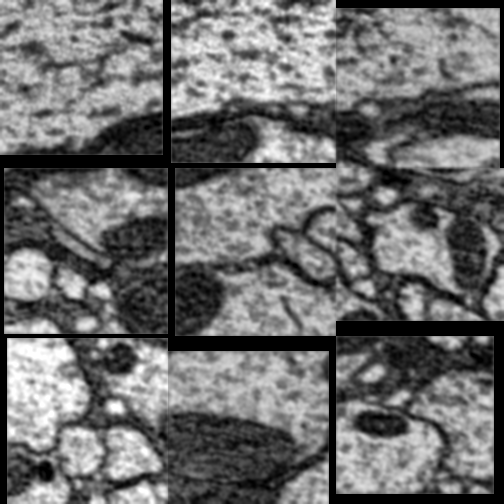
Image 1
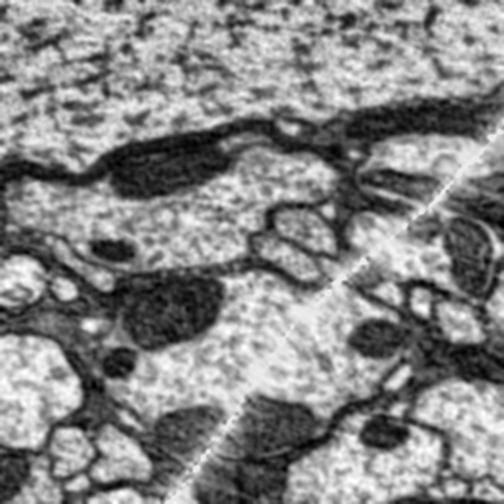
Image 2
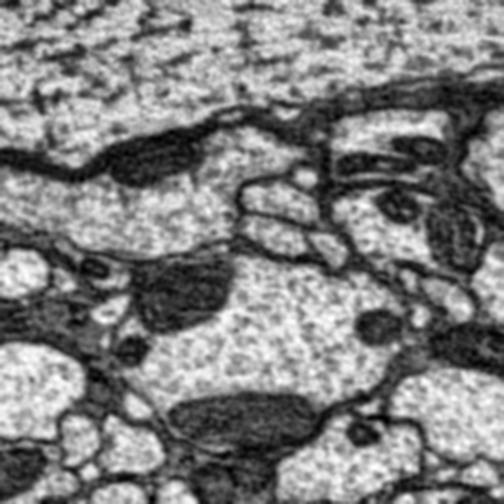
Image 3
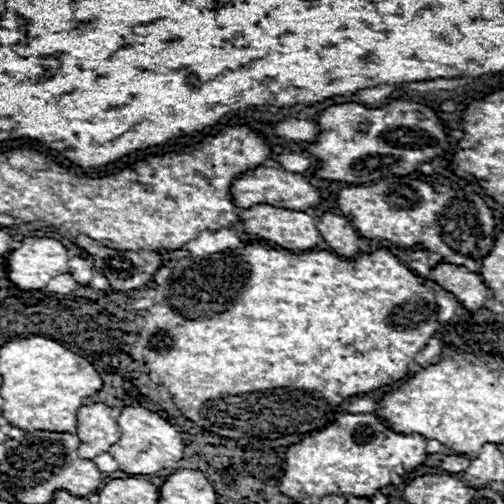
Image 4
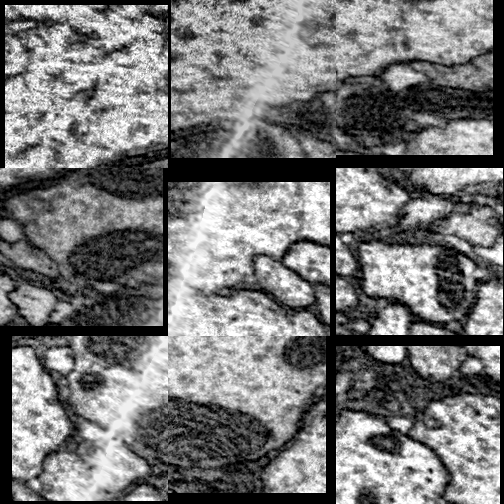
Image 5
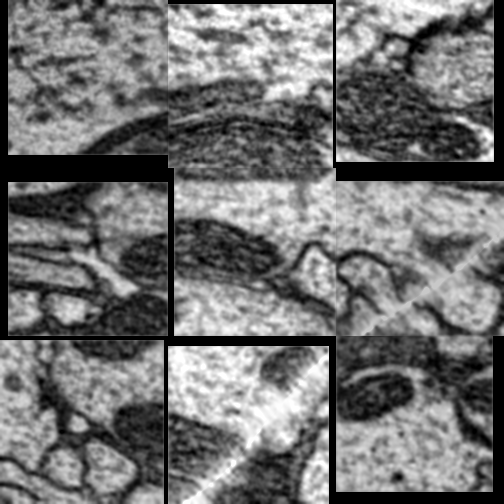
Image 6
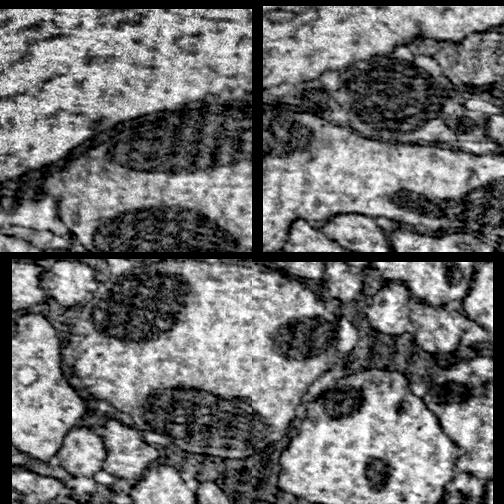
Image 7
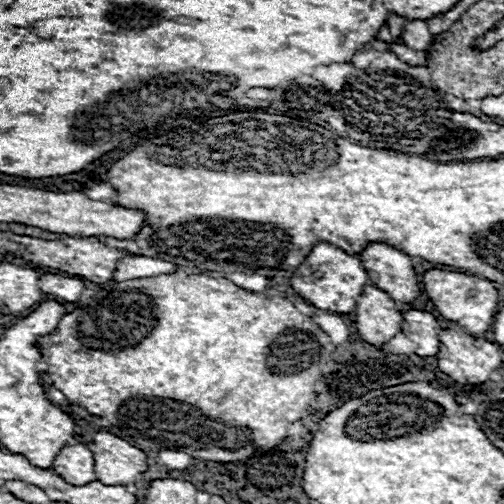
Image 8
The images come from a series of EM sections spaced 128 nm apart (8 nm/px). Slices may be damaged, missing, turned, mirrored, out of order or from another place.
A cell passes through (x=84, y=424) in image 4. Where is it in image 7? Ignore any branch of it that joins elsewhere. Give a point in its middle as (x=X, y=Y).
(x=82, y=453)

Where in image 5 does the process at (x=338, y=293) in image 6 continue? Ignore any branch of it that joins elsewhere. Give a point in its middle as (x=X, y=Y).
(x=279, y=280)

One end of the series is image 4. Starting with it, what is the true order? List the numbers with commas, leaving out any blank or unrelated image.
4, 3, 2, 1, 5, 7, 6, 8

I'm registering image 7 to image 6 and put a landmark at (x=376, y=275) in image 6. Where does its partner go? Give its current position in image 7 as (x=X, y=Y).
(x=378, y=238)

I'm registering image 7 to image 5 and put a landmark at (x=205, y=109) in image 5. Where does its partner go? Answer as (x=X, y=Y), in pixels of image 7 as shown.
(x=210, y=87)

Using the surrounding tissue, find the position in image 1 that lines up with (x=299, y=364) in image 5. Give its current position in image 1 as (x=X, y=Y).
(x=321, y=383)

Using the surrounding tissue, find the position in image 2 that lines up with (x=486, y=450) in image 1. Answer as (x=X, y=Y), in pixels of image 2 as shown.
(x=503, y=454)

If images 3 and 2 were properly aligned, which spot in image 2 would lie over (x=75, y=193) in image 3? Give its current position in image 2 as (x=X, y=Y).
(x=80, y=199)

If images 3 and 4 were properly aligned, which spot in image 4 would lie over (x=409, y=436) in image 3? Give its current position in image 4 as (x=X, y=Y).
(x=425, y=429)

